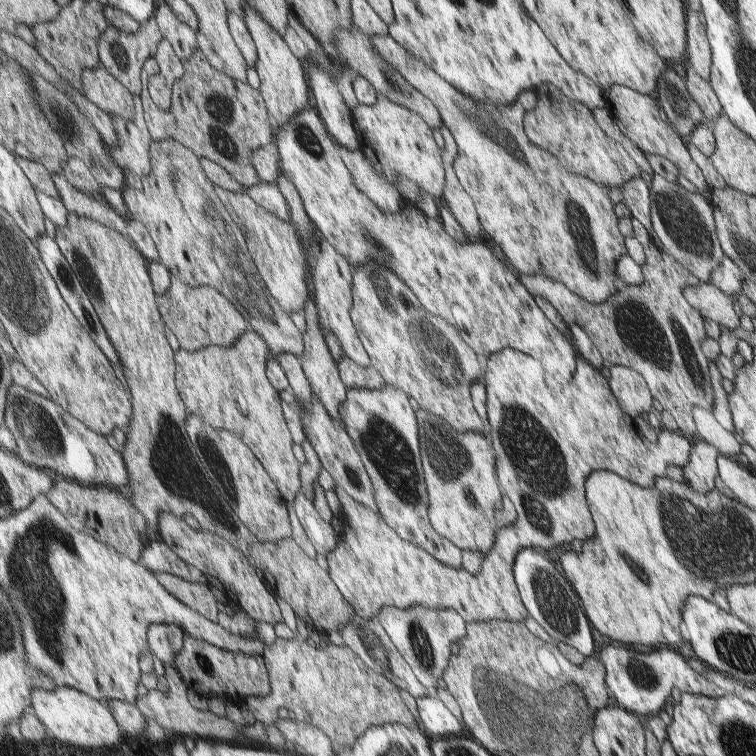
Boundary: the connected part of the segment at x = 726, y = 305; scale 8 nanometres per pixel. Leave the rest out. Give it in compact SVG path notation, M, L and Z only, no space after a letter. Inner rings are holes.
M711 283L689 285L683 291L683 296L702 318L713 320L726 329L736 329L740 326L734 296L726 295Z

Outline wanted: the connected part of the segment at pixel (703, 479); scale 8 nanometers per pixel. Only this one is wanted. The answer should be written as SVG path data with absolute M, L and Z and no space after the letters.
M694 438L693 449L689 450L689 464L682 468L684 481L694 491L705 494L715 489L714 478L719 475L717 470L719 455L722 454L714 446Z

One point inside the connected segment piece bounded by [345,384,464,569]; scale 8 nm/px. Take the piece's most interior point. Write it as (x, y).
(380, 422)

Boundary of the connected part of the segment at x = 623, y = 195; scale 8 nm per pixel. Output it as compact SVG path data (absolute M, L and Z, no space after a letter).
M633 177L620 187L605 187L605 189L614 205L624 203L630 209L632 217L638 219L647 230L652 229L648 184L641 177Z

